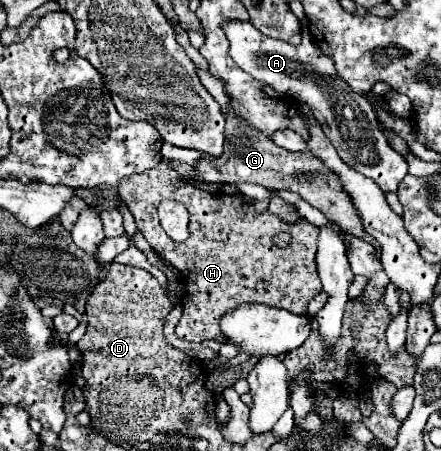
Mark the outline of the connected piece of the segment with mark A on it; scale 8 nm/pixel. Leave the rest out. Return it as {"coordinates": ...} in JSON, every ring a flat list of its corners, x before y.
{"coordinates":[[223,21,221,27,229,39,229,57,243,71,273,87,277,93,297,95,301,101,305,101,313,109,317,121,321,121,323,131,337,149,339,157,349,167,365,177,371,177,381,191,397,191,399,181,407,175,407,161,391,149,389,141,379,129,379,121,367,97,357,97,357,93,353,93,349,85,345,85,345,81,333,73,333,61,329,61,329,57,317,49,317,43,309,31,305,31,303,43,293,47,291,43,265,37,247,21]]}

